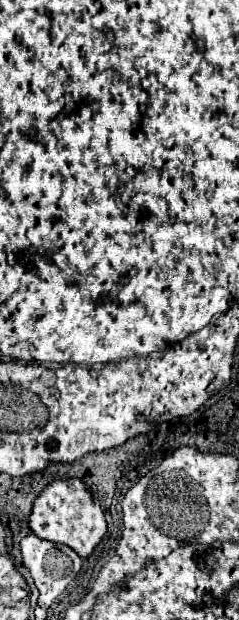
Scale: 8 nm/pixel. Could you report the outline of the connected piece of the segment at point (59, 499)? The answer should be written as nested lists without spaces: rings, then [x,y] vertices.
[[[55,477],[33,501],[29,527],[41,539],[65,543],[71,549],[75,549],[81,557],[91,555],[91,551],[95,549],[95,545],[101,541],[101,537],[107,531],[107,523],[105,523],[105,515],[101,507],[93,501],[85,481],[79,477],[69,477],[67,481],[61,481],[59,477]]]

